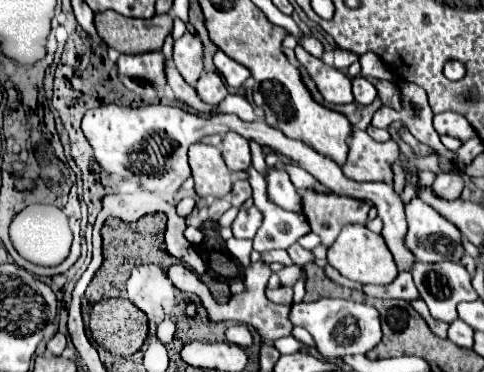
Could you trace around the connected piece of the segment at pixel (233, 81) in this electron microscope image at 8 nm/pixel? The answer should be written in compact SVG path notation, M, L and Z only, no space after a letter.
M221 50L215 53L213 62L215 62L215 68L219 70L219 74L225 78L225 82L227 82L231 88L241 88L243 82L251 76L251 72L249 72L243 64L239 64L239 62L235 62L235 60L231 60L231 58L227 58Z

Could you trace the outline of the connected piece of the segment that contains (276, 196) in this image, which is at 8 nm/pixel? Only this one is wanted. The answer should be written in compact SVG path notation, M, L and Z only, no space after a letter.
M269 168L267 174L267 194L273 202L289 212L301 212L301 196L297 196L297 188L293 186L289 174L285 170Z

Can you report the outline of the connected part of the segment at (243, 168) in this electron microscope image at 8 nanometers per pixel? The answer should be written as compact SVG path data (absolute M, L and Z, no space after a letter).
M227 132L223 136L221 152L223 152L223 160L231 168L231 172L247 172L247 168L251 166L249 142L235 132Z

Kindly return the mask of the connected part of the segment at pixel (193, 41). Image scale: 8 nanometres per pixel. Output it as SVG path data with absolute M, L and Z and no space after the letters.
M185 32L173 46L173 62L183 80L193 86L203 70L203 44L197 36Z

